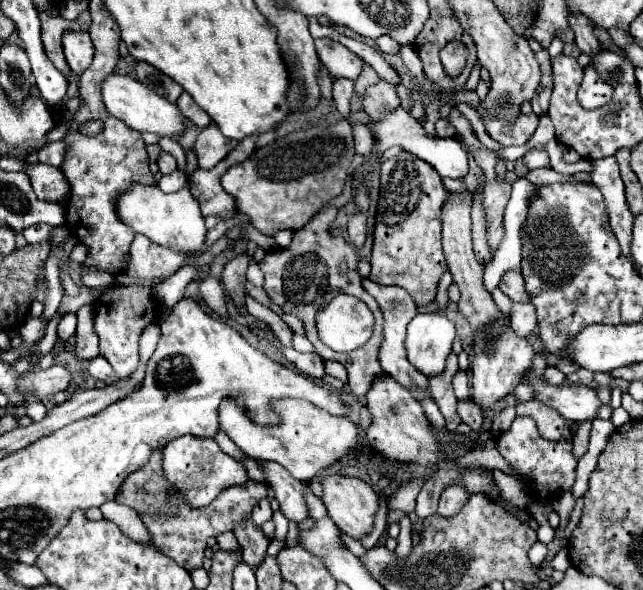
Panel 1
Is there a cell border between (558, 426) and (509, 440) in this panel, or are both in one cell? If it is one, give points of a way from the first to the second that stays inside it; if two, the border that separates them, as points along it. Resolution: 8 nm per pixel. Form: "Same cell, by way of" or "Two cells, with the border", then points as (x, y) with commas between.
Two cells, with the border (518, 416), (531, 417), (535, 421), (540, 435), (544, 436), (544, 439), (560, 440), (572, 437)

